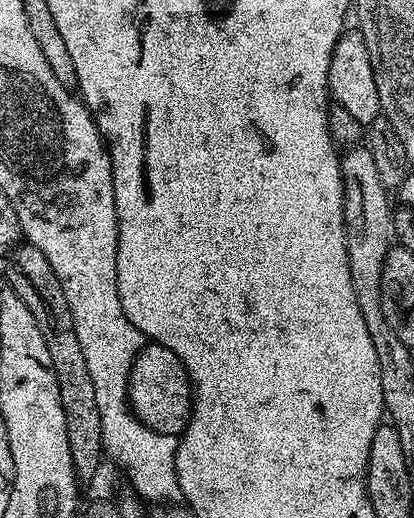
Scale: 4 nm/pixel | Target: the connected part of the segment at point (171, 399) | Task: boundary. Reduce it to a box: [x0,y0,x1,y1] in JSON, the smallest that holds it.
[128,343,192,438]

